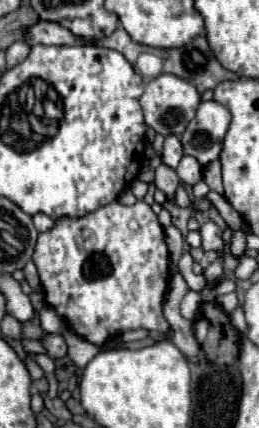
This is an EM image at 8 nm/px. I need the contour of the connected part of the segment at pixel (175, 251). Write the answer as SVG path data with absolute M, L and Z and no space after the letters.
M168 226L166 228L166 244L168 244L168 250L170 250L170 270L176 272L176 264L186 248L186 242L184 242L184 236L180 234L180 230L176 226Z

